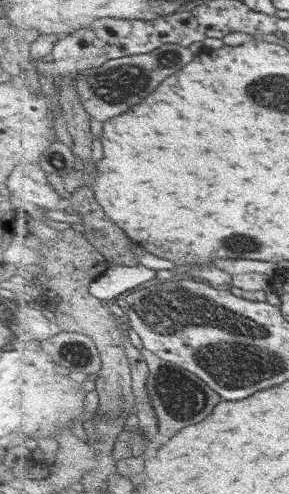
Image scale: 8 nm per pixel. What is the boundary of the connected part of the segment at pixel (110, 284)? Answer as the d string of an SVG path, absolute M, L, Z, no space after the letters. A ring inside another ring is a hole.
M139 265L137 267L112 267L99 275L90 284L89 293L96 299L105 302L115 300L115 298L126 291L134 290L144 283L157 281L158 273L154 269L149 269Z

